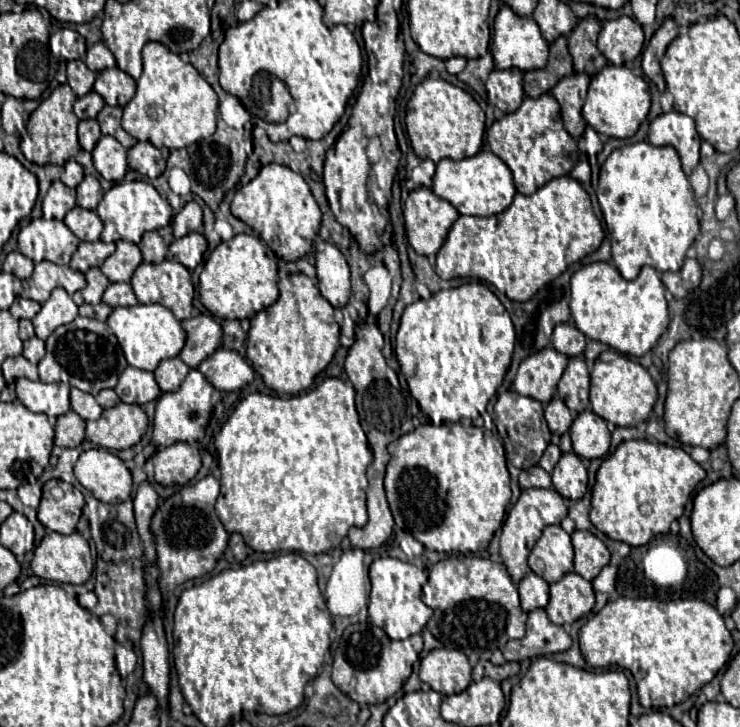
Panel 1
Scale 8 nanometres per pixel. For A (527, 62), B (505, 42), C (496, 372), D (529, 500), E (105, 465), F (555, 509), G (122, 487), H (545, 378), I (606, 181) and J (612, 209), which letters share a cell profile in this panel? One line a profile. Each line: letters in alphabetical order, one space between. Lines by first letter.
A B
C
D F
E G
H
I J

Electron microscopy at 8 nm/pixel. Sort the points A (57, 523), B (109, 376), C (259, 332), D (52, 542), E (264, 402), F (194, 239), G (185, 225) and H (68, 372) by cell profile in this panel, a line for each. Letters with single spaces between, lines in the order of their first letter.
A
B H
C
D
E
F
G

